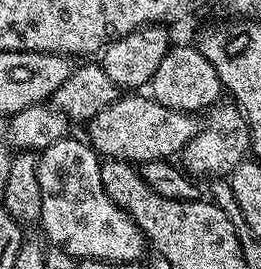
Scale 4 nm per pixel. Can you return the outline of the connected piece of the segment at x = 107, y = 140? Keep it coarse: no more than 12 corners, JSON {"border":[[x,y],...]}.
{"border":[[129,92],[87,123],[105,160],[180,155],[194,115]]}

